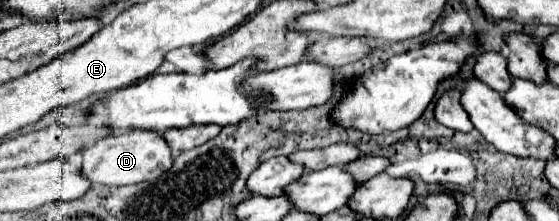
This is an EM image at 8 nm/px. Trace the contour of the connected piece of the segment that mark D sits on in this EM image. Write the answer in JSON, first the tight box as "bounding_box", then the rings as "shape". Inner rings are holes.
{"bounding_box":[80,130,174,186],"shape":[[[146,130],[108,134],[100,138],[94,146],[84,148],[80,154],[84,158],[82,174],[92,184],[104,184],[104,186],[126,186],[126,184],[138,184],[138,182],[152,182],[162,172],[166,172],[174,160],[164,138],[158,132],[146,132]]]}

